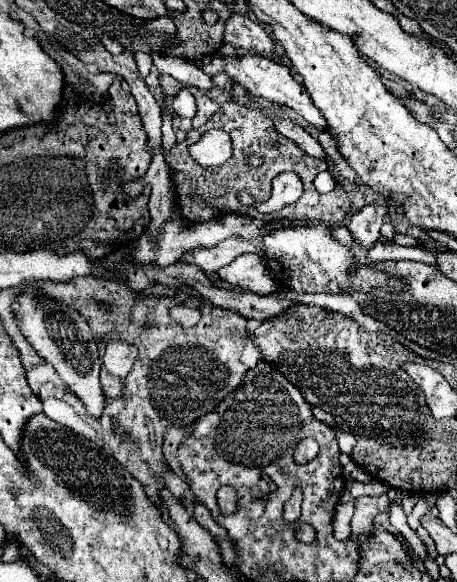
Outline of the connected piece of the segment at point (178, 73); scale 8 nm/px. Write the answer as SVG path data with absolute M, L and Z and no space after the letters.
M163 53L154 54L153 65L160 74L168 74L186 86L196 86L198 90L212 88L212 78L204 76L204 72L200 68L196 68L192 62L188 62L184 58Z

